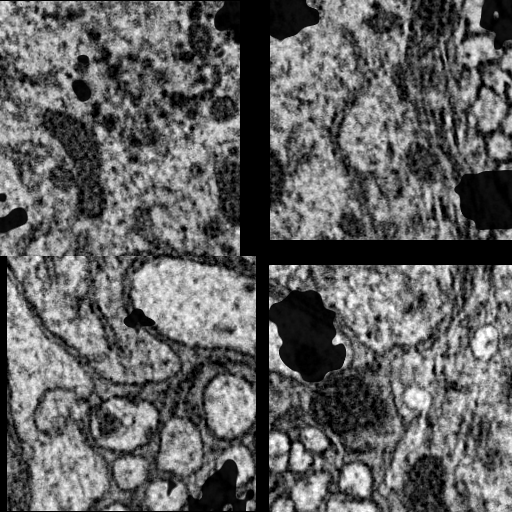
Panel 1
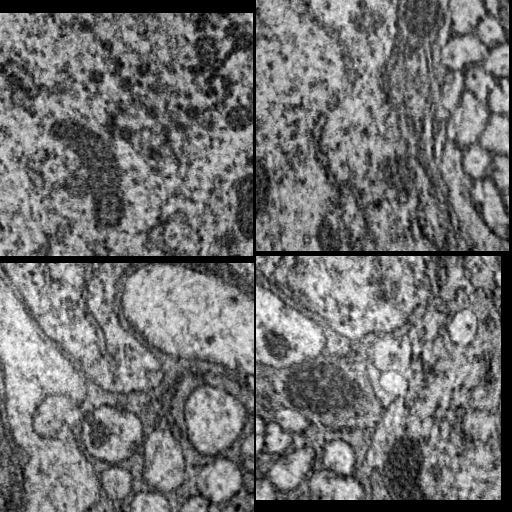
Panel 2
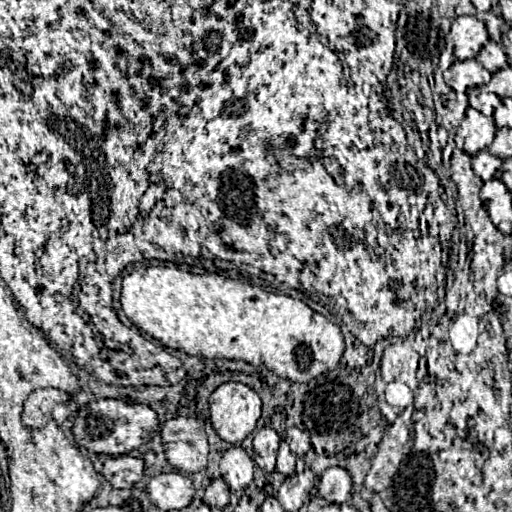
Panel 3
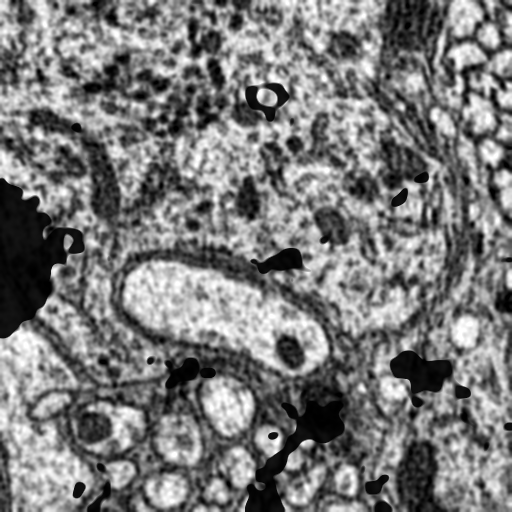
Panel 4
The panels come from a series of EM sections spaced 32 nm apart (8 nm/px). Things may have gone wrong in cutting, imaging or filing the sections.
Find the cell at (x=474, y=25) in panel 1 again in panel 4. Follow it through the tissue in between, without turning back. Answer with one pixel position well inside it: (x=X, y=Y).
(x=465, y=15)

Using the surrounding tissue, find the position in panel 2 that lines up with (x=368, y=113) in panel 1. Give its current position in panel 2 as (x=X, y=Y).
(x=350, y=116)

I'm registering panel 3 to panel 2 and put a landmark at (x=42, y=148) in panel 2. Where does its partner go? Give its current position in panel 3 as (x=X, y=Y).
(x=45, y=149)

